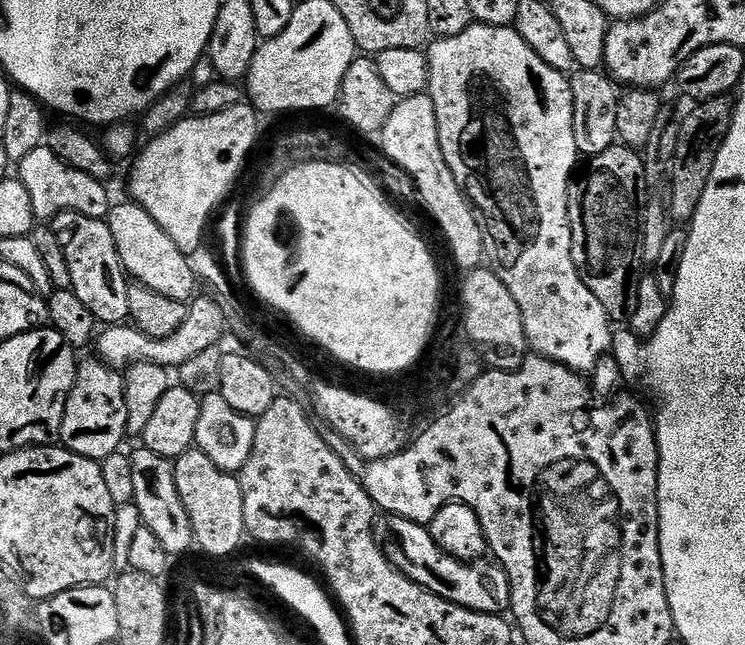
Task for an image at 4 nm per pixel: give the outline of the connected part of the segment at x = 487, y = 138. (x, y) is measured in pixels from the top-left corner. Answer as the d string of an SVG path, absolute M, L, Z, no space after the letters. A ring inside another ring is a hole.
M473 23L472 27L462 30L462 34L454 34L454 38L436 38L427 49L428 57L428 86L427 95L434 102L434 114L438 118L438 142L442 146L442 154L446 158L446 166L452 168L454 178L464 195L468 197L473 209L482 221L486 233L486 248L496 259L502 282L510 294L514 294L514 302L518 302L518 310L522 310L522 326L526 330L528 347L537 356L545 356L559 364L565 364L572 371L581 374L591 374L595 364L607 353L612 346L614 335L613 321L608 319L606 310L602 310L602 302L590 294L586 282L580 279L580 271L572 257L572 235L570 234L570 218L568 217L568 185L574 179L577 171L578 153L574 142L574 106L572 105L572 81L565 73L554 70L526 46L526 42L515 30L510 28L495 28L485 24Z

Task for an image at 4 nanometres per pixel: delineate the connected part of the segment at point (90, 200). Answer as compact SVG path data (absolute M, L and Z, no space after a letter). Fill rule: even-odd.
M46 146L26 154L26 158L19 160L18 168L18 178L34 202L37 221L51 222L63 212L77 212L88 218L104 220L114 203L113 197L108 197L104 189L107 188L105 181L90 178L90 174L82 174L82 170L74 170Z

